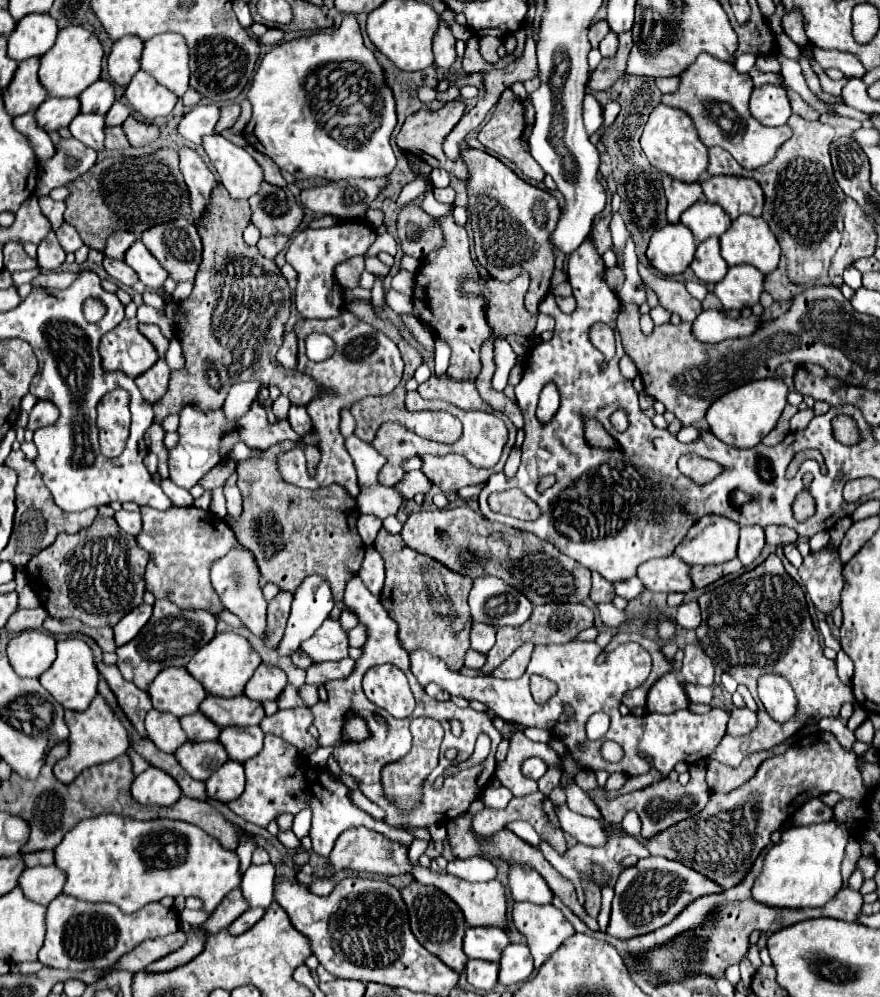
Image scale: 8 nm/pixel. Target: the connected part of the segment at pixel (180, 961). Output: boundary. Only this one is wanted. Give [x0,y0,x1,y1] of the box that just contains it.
[146,930,204,972]

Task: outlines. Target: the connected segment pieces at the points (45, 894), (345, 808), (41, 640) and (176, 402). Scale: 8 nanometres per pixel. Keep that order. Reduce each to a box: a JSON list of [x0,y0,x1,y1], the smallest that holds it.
[[18,866,64,906],[228,734,414,856],[8,630,56,678],[154,184,316,424]]

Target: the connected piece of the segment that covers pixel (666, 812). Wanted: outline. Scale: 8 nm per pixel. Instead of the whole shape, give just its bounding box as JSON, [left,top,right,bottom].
[588,760,710,840]

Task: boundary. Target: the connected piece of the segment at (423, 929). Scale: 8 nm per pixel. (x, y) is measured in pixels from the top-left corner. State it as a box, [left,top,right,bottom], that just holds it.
[400,882,468,972]

